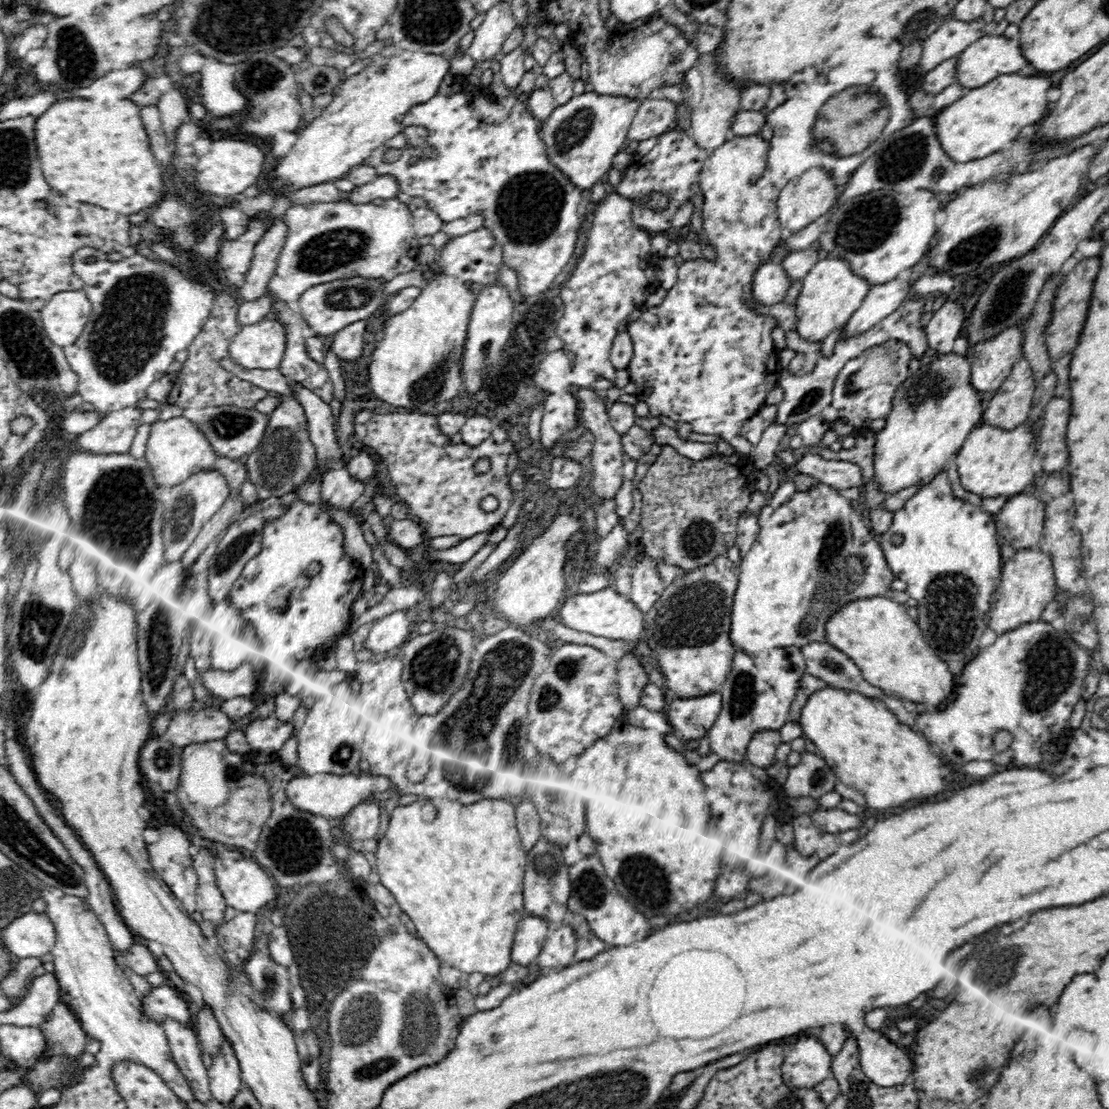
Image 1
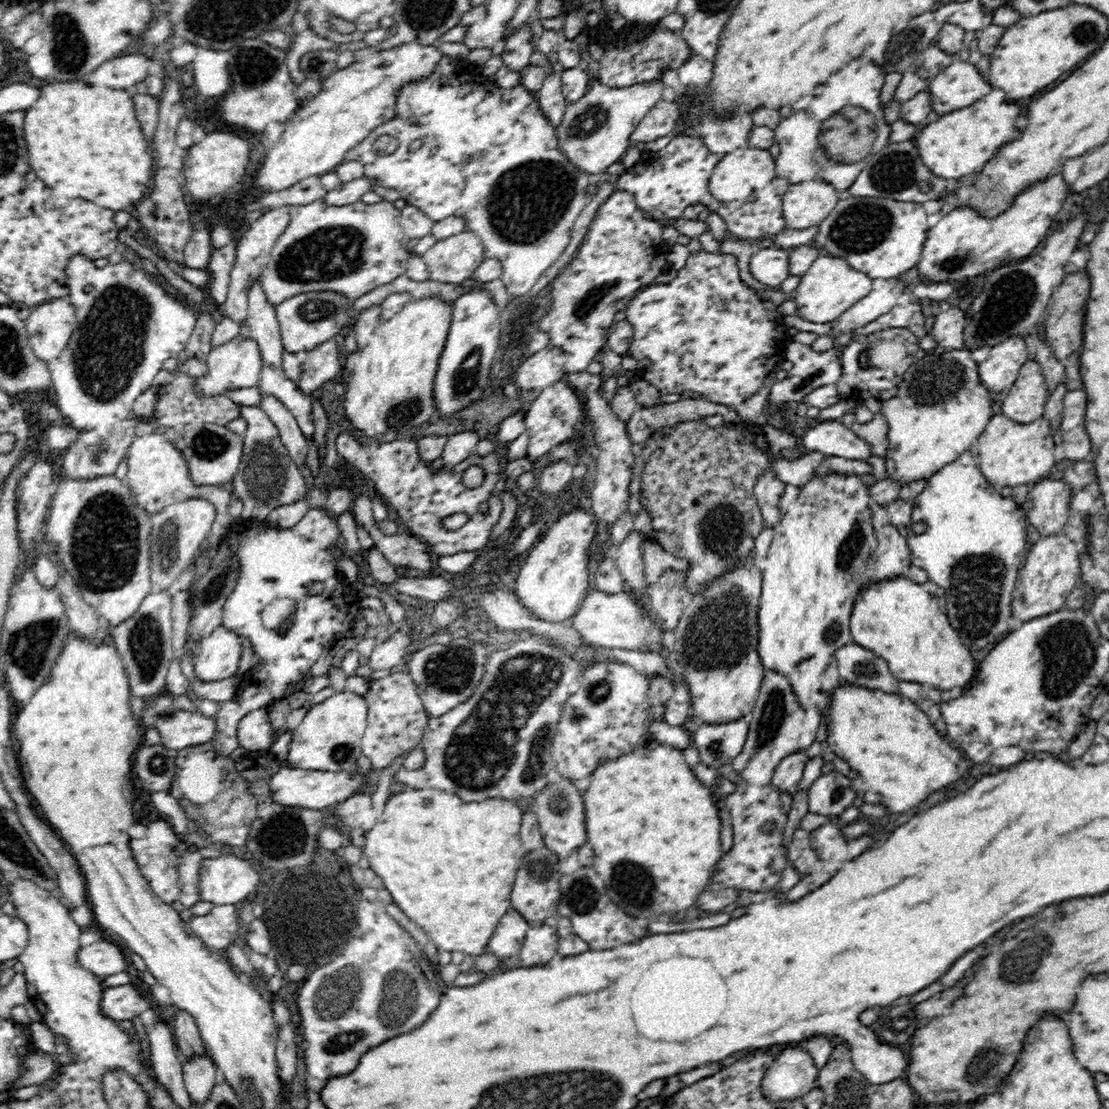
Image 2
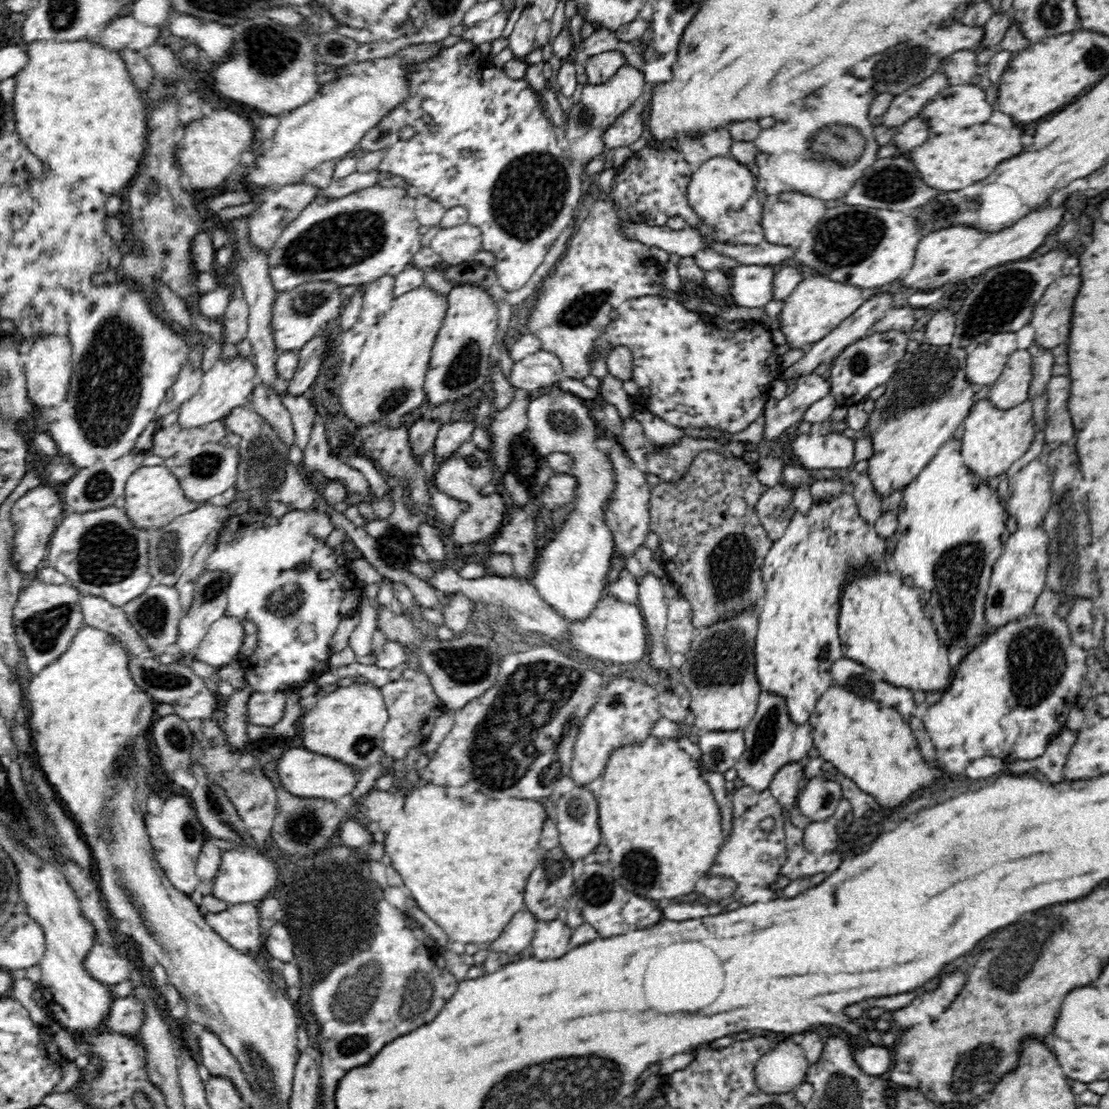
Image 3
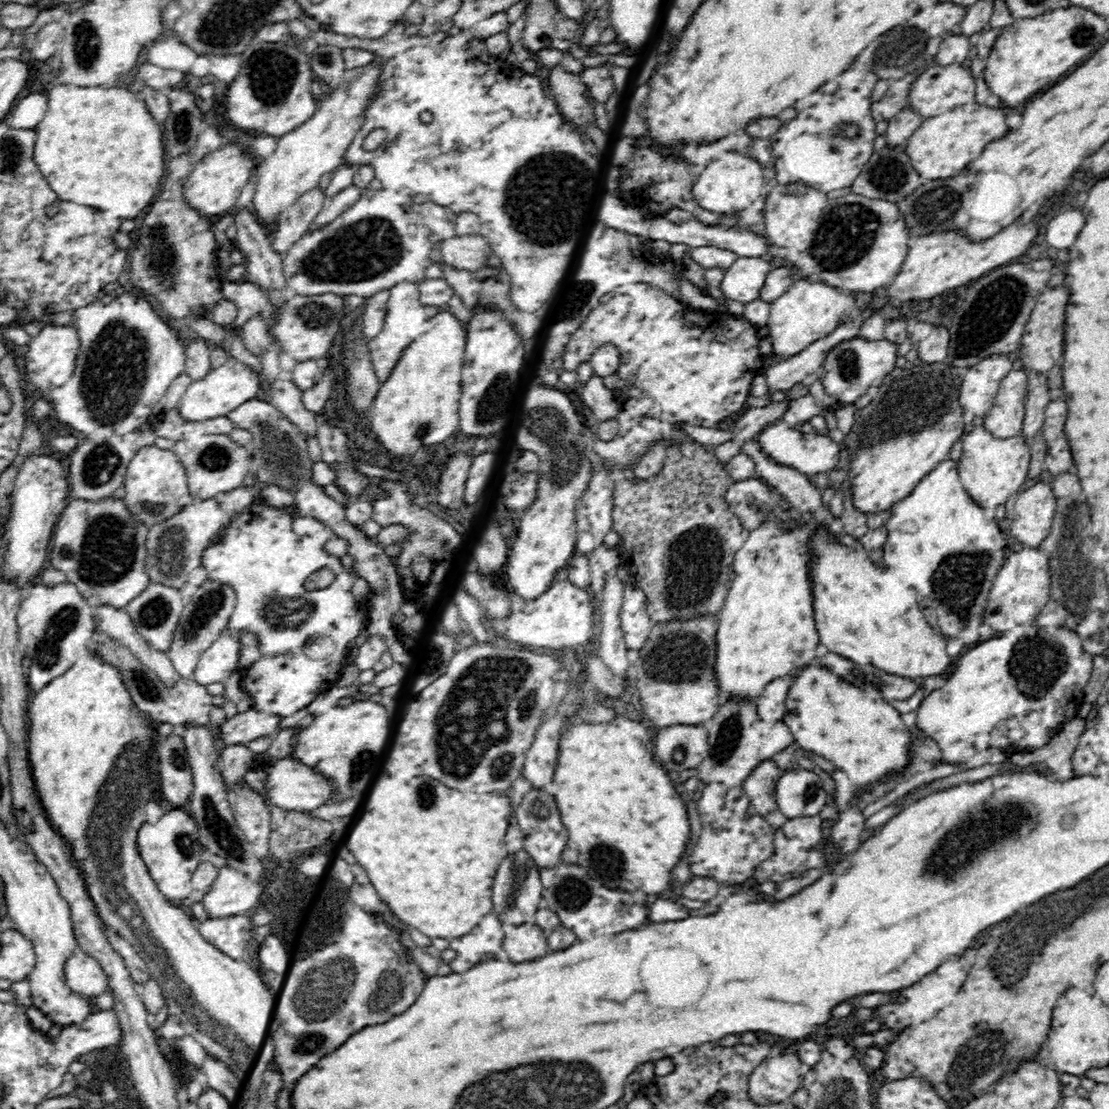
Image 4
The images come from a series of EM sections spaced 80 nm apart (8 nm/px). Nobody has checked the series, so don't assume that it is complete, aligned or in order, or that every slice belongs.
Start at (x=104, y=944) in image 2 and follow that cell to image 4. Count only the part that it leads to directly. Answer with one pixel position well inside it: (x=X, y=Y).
(x=84, y=976)

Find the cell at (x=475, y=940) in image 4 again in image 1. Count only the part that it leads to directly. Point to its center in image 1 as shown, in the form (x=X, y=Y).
(x=531, y=936)

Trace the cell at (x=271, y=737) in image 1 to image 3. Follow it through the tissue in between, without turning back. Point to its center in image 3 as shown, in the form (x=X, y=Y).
(x=264, y=709)

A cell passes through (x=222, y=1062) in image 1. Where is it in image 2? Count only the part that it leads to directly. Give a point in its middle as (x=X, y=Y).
(x=201, y=1074)

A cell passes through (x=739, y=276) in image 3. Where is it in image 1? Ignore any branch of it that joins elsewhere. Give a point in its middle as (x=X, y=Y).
(x=769, y=283)

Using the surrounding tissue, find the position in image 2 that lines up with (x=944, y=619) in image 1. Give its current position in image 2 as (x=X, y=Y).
(x=972, y=605)

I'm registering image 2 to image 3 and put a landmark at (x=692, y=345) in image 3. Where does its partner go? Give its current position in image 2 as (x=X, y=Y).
(x=694, y=320)

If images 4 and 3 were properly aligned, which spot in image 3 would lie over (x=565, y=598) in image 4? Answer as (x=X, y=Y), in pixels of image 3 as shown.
(x=609, y=610)

